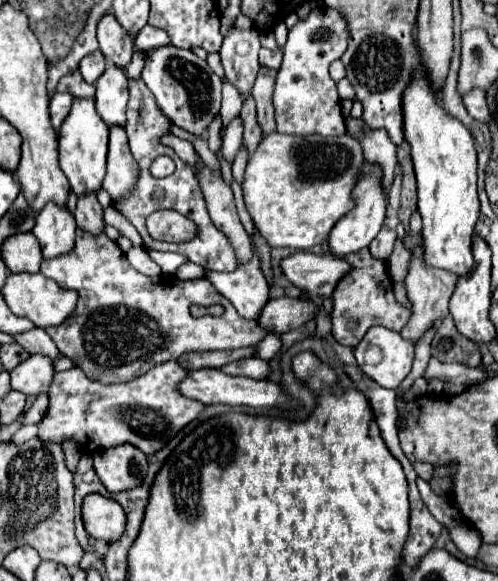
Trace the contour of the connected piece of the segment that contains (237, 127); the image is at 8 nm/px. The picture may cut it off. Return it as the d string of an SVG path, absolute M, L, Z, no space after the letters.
M237 115L229 125L227 125L227 131L225 131L225 139L223 139L223 157L231 163L233 157L237 155L239 147L241 147L241 141L243 141L243 121L241 117Z

